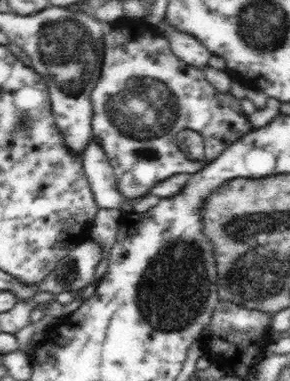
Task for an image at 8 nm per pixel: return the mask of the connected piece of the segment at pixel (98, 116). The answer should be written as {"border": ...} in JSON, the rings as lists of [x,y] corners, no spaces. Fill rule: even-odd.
{"border":[[[123,18],[106,25],[104,32],[104,64],[96,86],[90,94],[92,101],[92,137],[102,145],[110,159],[118,191],[124,200],[121,213],[133,211],[133,199],[151,193],[154,186],[176,174],[194,175],[206,162],[216,160],[228,146],[253,130],[248,115],[240,108],[240,100],[232,94],[218,92],[204,76],[204,71],[182,62],[170,48],[168,39],[158,29],[144,23],[142,18]],[[182,130],[194,130],[203,138],[204,160],[191,161],[176,143],[176,134]]]}

